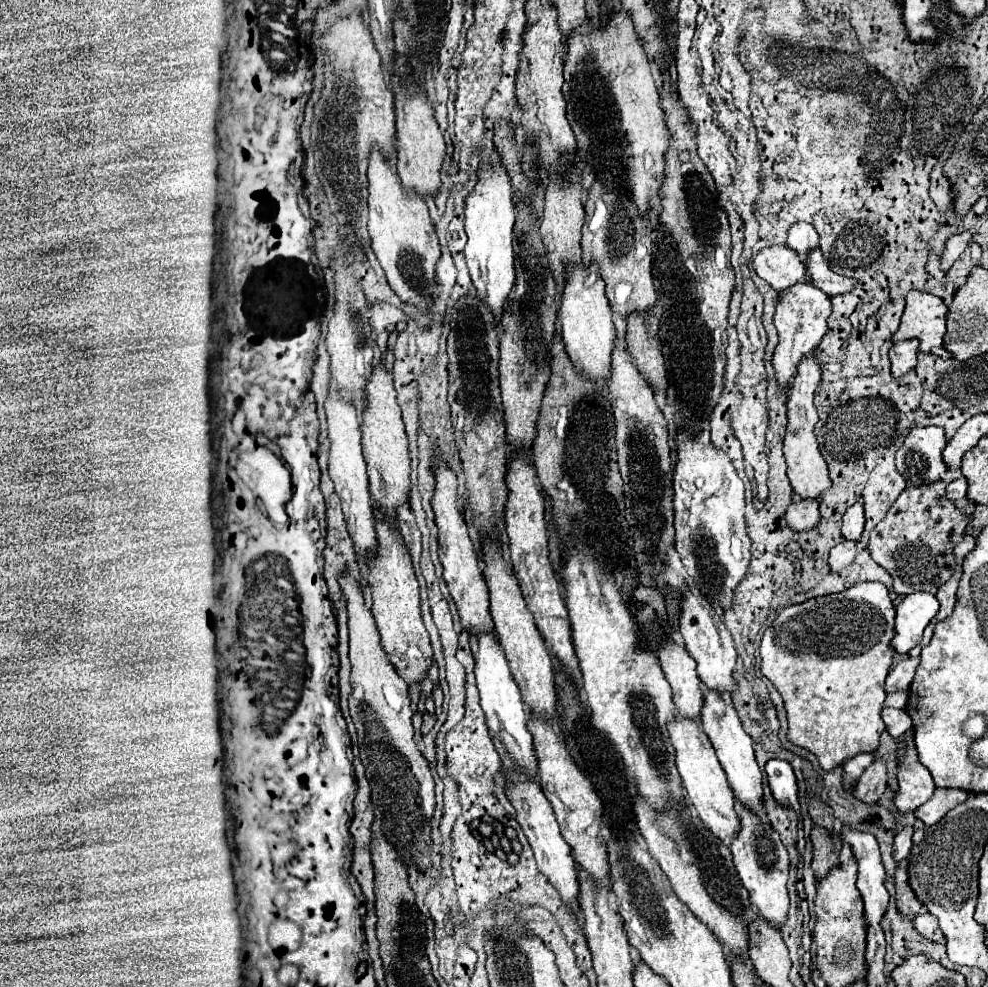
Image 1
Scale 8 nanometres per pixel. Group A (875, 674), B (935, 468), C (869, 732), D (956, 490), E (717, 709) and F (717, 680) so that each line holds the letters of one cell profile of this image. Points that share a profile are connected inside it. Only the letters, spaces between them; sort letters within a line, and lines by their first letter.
A C
B
D
E
F

